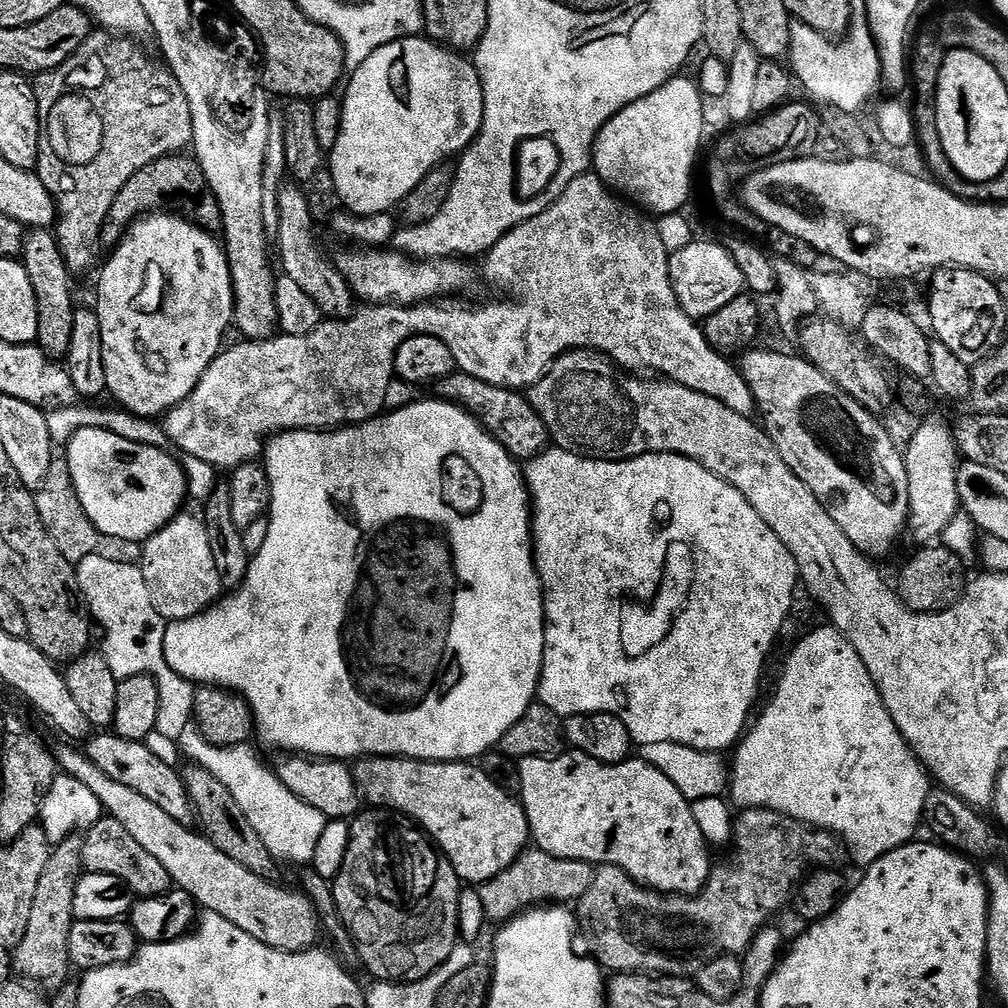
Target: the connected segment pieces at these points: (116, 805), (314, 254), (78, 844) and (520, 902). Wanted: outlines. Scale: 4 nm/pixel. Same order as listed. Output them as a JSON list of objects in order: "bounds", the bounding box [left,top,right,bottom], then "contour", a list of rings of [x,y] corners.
[{"bounds":[58,746,322,952],"contour":[[[68,746],[58,760],[69,777],[84,784],[86,790],[103,806],[111,819],[117,820],[146,850],[146,854],[156,858],[166,870],[173,885],[179,891],[192,897],[193,901],[204,912],[213,912],[226,922],[236,927],[238,932],[250,934],[258,942],[271,948],[282,948],[285,952],[306,952],[313,947],[316,935],[322,932],[320,917],[311,900],[303,891],[292,888],[279,888],[271,884],[271,879],[246,870],[246,866],[238,866],[234,858],[226,858],[218,846],[214,846],[199,831],[191,832],[188,826],[170,818],[164,810],[158,810],[152,802],[142,798],[130,786],[122,786],[122,782],[114,782],[94,762],[88,759],[83,751],[75,752],[75,747]]]},{"bounds":[274,188,354,320],"contour":[[[284,188],[280,192],[280,217],[276,220],[276,236],[274,232],[274,248],[280,251],[280,264],[283,275],[290,278],[290,282],[294,282],[294,286],[298,286],[298,290],[302,290],[302,294],[306,294],[306,298],[310,298],[310,302],[320,311],[321,317],[330,320],[343,320],[345,316],[352,314],[354,310],[354,297],[352,289],[341,278],[341,274],[337,271],[335,265],[324,257],[322,249],[316,245],[316,232],[312,229],[312,208],[308,205],[308,200],[296,188]]]},{"bounds":[10,834,86,994],"contour":[[[73,834],[59,841],[49,851],[42,878],[38,878],[38,890],[34,890],[34,906],[30,906],[30,918],[20,940],[15,941],[16,953],[10,959],[10,968],[21,981],[52,994],[69,983],[70,930],[76,920],[74,914],[74,890],[82,869],[80,859],[84,856],[86,844],[79,835]]]},{"bounds":[479,846,593,926],"contour":[[[535,846],[529,847],[509,868],[502,870],[502,874],[479,885],[484,919],[491,923],[493,920],[500,926],[537,906],[548,906],[553,902],[564,906],[569,903],[567,900],[579,902],[592,884],[593,871],[593,865],[581,860],[560,859]]]}]

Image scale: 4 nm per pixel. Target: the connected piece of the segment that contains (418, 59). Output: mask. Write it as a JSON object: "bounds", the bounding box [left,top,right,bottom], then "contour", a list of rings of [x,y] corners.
{"bounds":[330,35,484,216],"contour":[[[423,35],[407,36],[374,50],[374,54],[370,54],[370,58],[366,58],[366,62],[362,62],[362,66],[354,69],[351,75],[347,77],[347,80],[349,79],[348,89],[345,90],[344,96],[342,95],[340,133],[330,153],[332,188],[336,191],[337,198],[348,207],[345,209],[351,215],[377,216],[379,212],[391,213],[400,205],[402,198],[406,198],[406,194],[410,194],[410,190],[414,190],[414,186],[418,186],[418,182],[422,182],[422,178],[426,178],[426,174],[431,168],[443,165],[448,162],[451,156],[453,158],[459,157],[464,149],[469,148],[475,142],[484,117],[484,99],[482,98],[480,76],[476,72],[475,63],[467,55],[451,48],[445,48],[444,45],[437,44],[435,40],[425,38]]]}

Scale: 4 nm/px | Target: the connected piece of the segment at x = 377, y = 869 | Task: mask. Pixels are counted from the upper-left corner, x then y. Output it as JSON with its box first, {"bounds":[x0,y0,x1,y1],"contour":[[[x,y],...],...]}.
{"bounds":[331,810,462,984],"contour":[[[388,810],[368,811],[372,812],[361,811],[351,821],[348,829],[348,849],[346,850],[346,856],[342,862],[340,873],[336,875],[335,880],[331,881],[333,902],[336,904],[336,914],[340,922],[344,924],[345,930],[352,936],[353,943],[356,944],[356,950],[359,953],[359,963],[363,967],[368,967],[370,975],[376,976],[372,978],[380,982],[407,982],[413,984],[422,978],[426,978],[426,974],[430,974],[438,966],[442,966],[446,962],[446,958],[450,958],[454,946],[458,943],[456,915],[458,914],[462,881],[457,876],[456,871],[452,869],[451,864],[442,858],[441,853],[434,847],[431,839],[415,823],[409,822],[407,819],[401,818],[399,815],[393,814]]]}

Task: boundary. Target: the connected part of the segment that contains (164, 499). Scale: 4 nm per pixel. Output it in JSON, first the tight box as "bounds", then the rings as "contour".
{"bounds":[66,428,186,540],"contour":[[[83,428],[78,434],[67,437],[66,459],[78,502],[101,537],[112,540],[148,540],[162,530],[180,511],[180,503],[186,500],[184,469],[178,460],[167,456],[163,447],[139,445],[120,438],[104,428]]]}

